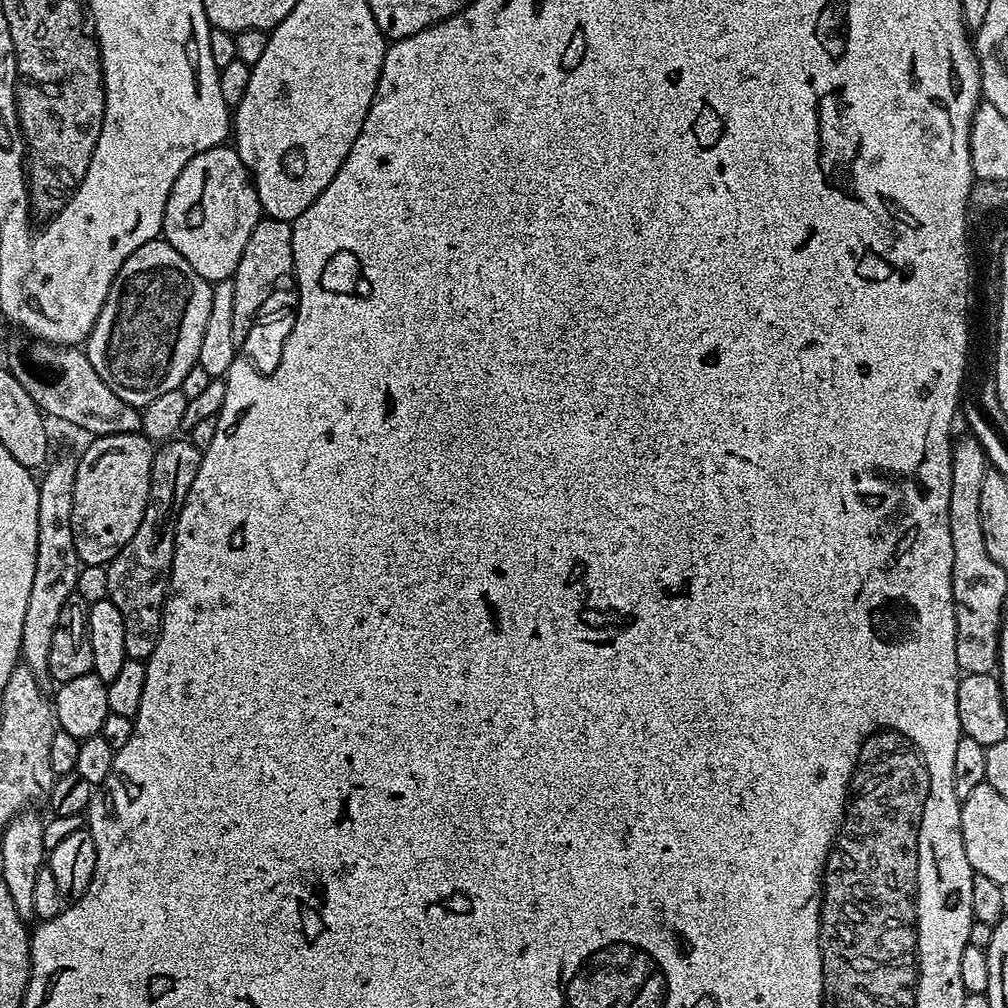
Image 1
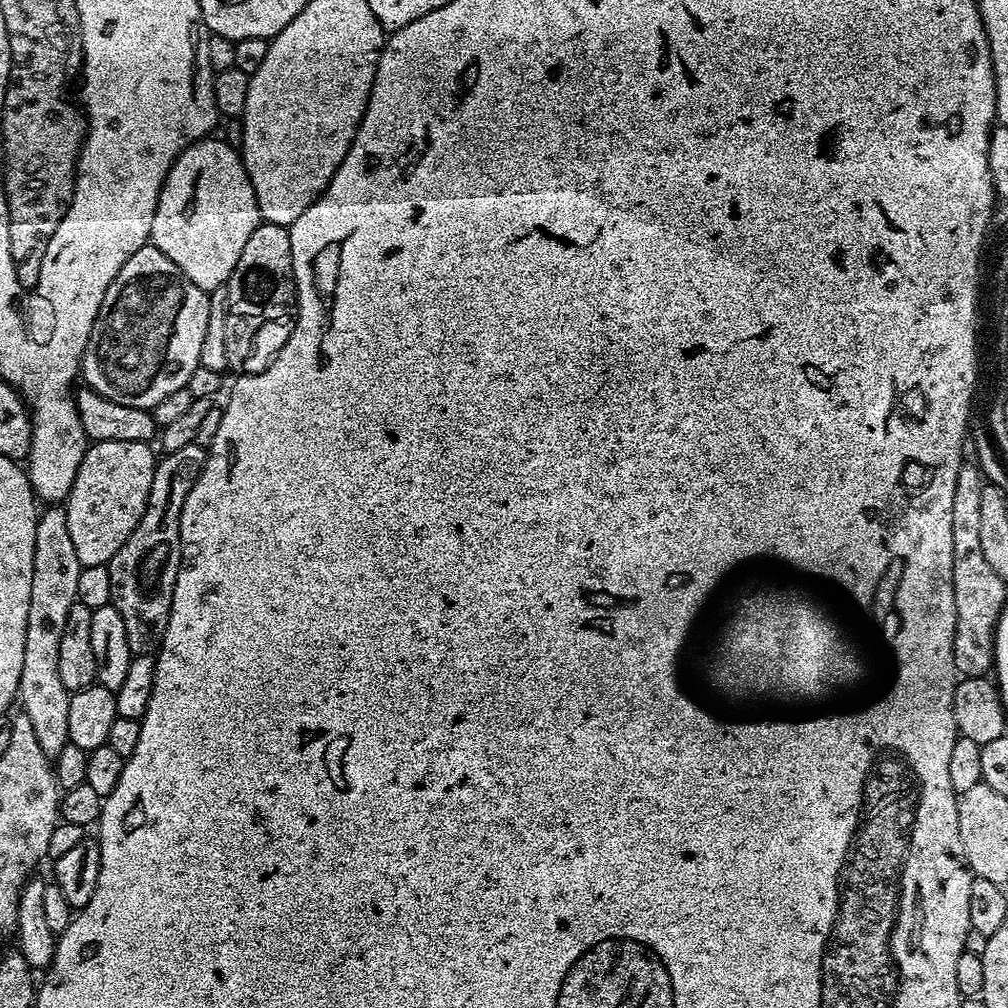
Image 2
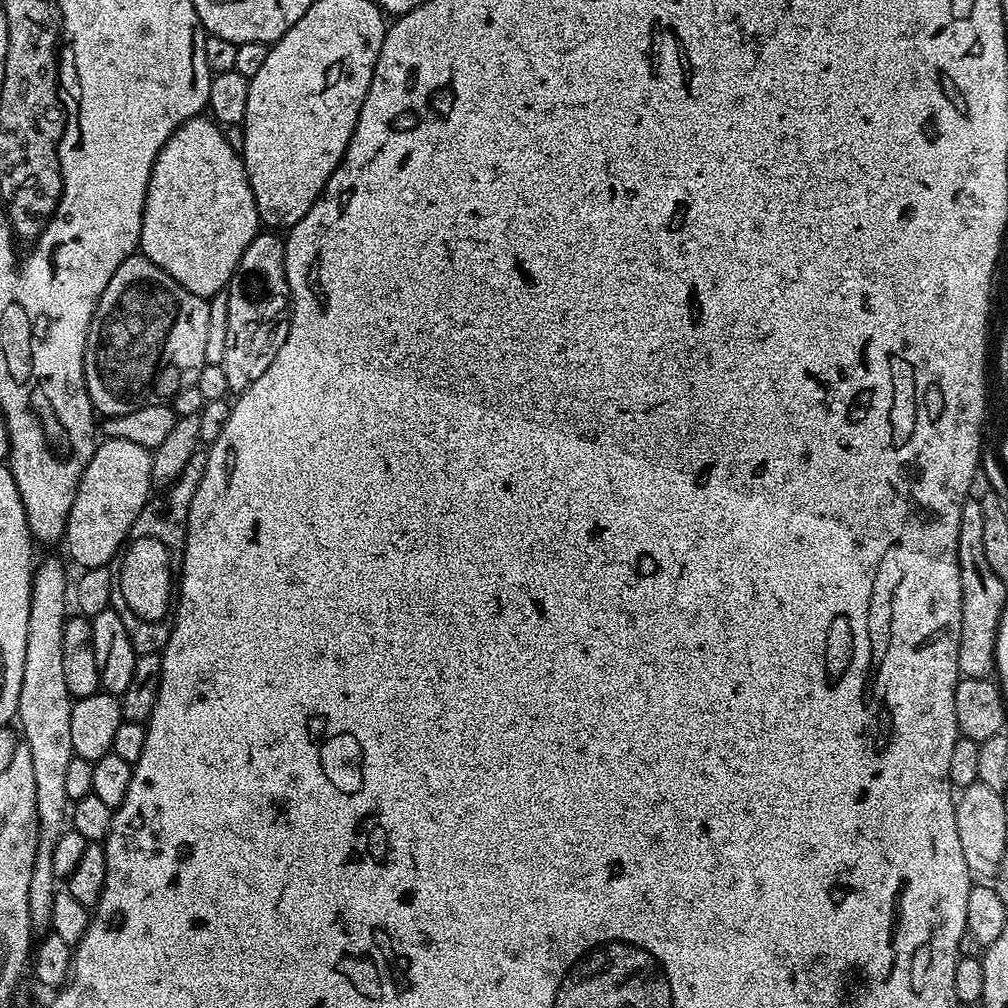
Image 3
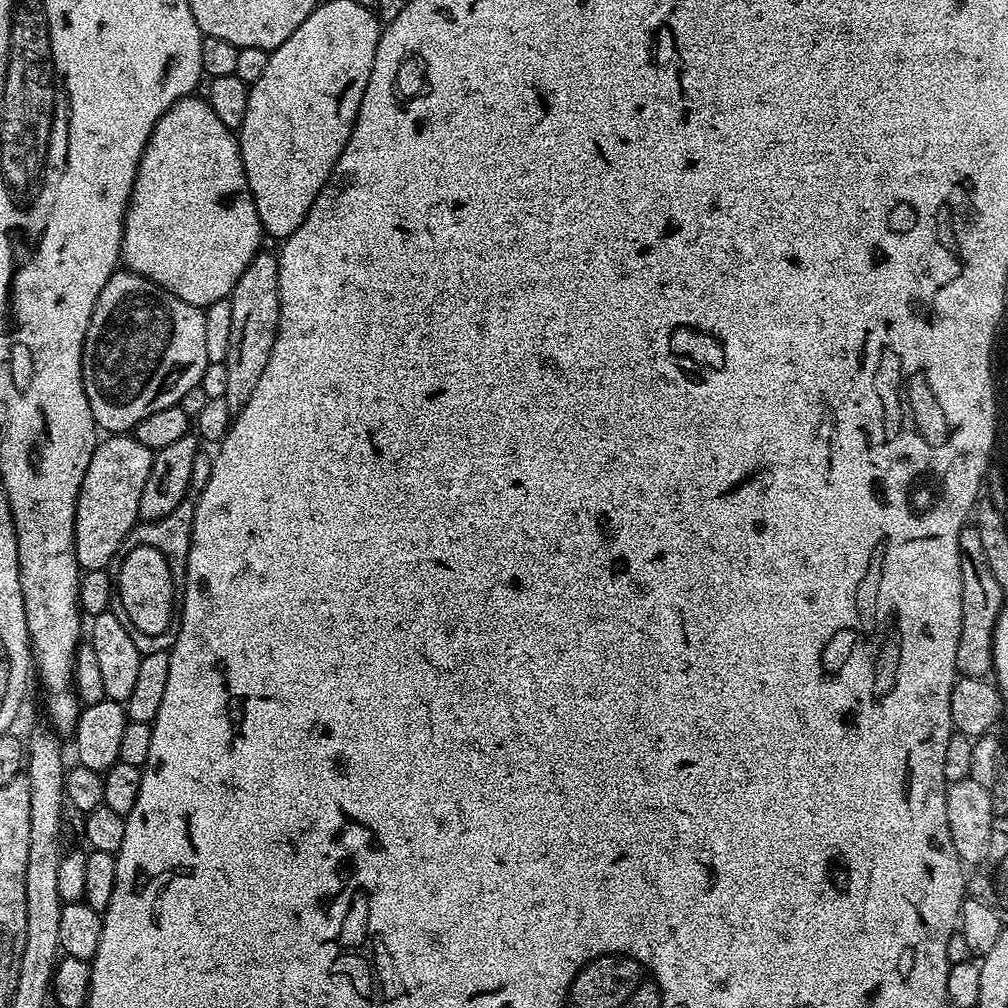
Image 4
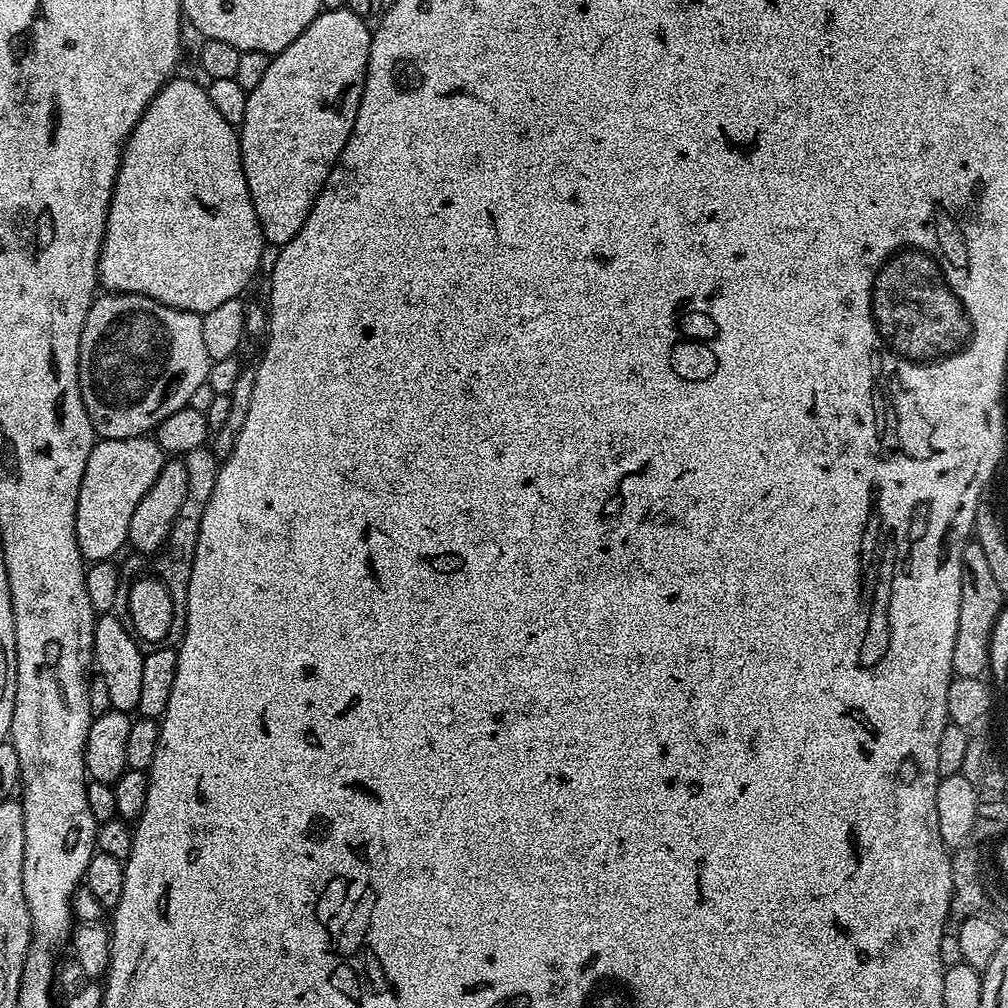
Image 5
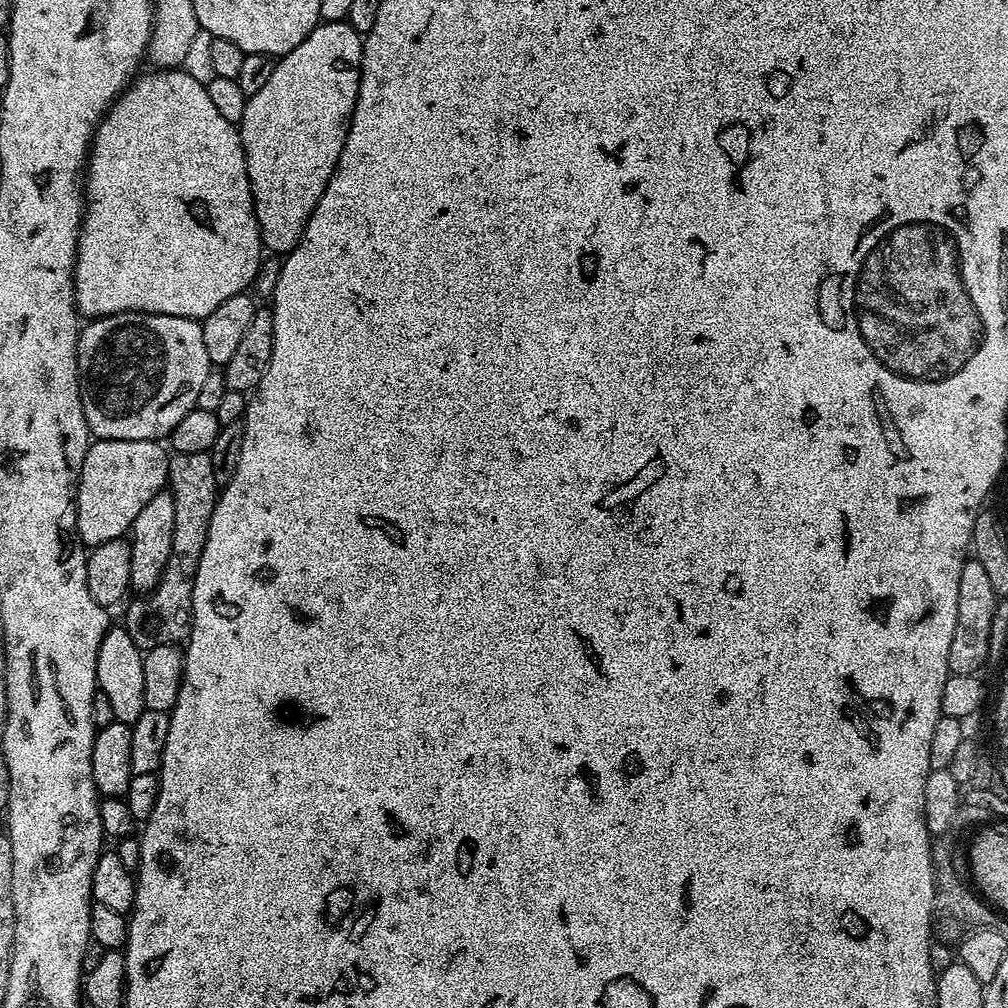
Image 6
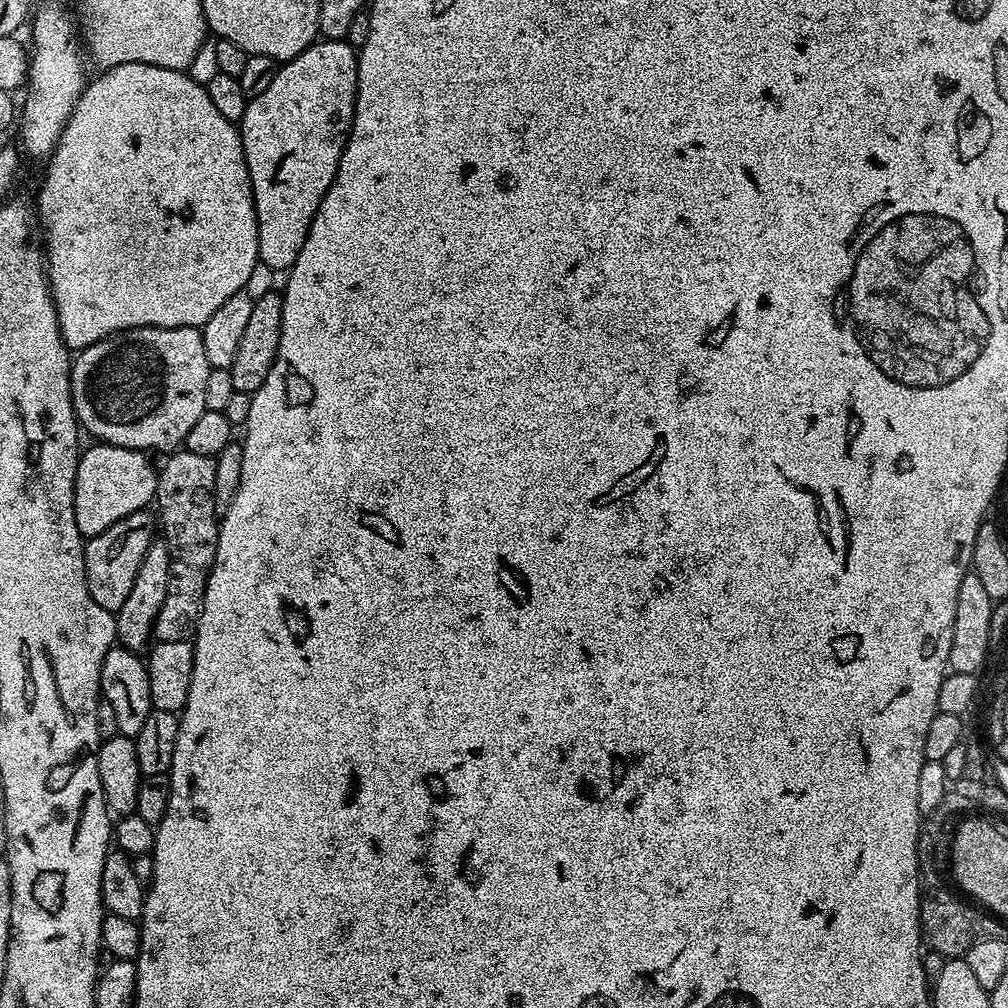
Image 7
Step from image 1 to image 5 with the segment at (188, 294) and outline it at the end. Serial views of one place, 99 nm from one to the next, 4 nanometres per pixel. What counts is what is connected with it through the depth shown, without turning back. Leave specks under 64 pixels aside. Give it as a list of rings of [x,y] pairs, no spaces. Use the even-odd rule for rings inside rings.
[[[108,292],[97,295],[92,301],[90,310],[86,314],[86,322],[82,326],[82,338],[80,339],[80,393],[82,402],[86,406],[86,414],[90,418],[92,428],[97,437],[102,440],[121,440],[122,438],[134,438],[135,436],[148,436],[155,433],[157,426],[174,410],[182,410],[188,407],[190,394],[198,390],[198,386],[208,383],[208,369],[210,361],[206,354],[206,345],[202,339],[203,315],[198,312],[187,312],[171,308],[165,304],[159,304],[157,300],[151,300],[149,296],[140,296],[137,292]]]

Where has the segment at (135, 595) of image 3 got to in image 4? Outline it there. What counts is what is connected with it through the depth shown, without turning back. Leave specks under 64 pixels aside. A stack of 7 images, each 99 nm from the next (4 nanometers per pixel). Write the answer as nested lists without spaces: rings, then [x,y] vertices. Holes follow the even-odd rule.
[[[137,544],[129,547],[123,556],[119,561],[120,569],[114,572],[114,590],[120,599],[119,611],[129,629],[137,637],[145,636],[146,639],[152,640],[155,636],[162,635],[168,627],[169,629],[173,627],[174,617],[178,612],[176,583],[170,574],[170,566],[166,558],[162,558],[157,548]]]

